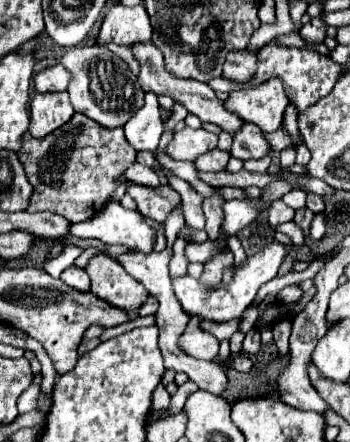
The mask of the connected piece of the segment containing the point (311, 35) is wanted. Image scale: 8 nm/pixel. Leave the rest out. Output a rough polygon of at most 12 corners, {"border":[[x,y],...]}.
{"border":[[321,16],[303,24],[301,36],[311,44],[323,42],[327,24]]}

